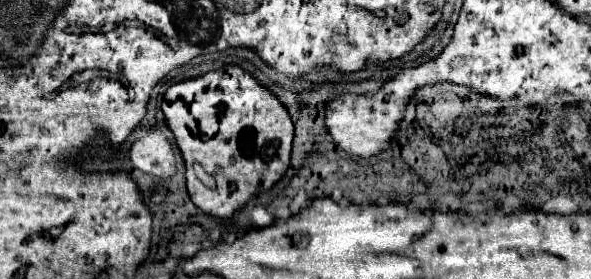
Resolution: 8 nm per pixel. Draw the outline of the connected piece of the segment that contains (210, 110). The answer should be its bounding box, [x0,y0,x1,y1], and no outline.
[162,66,294,218]

